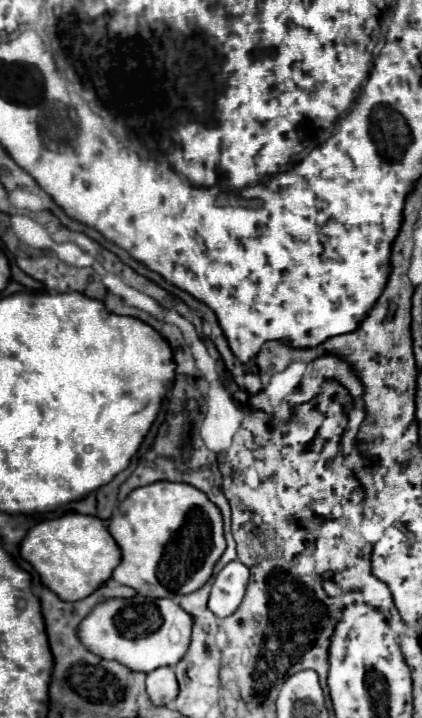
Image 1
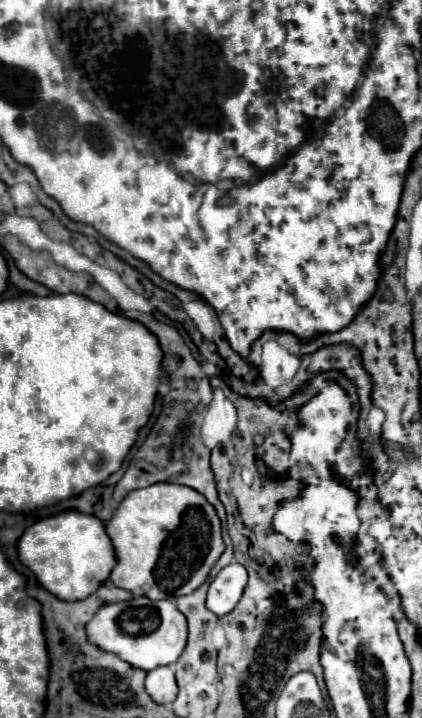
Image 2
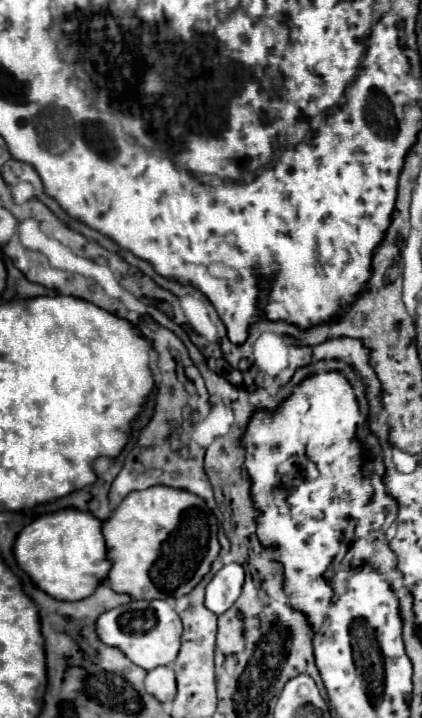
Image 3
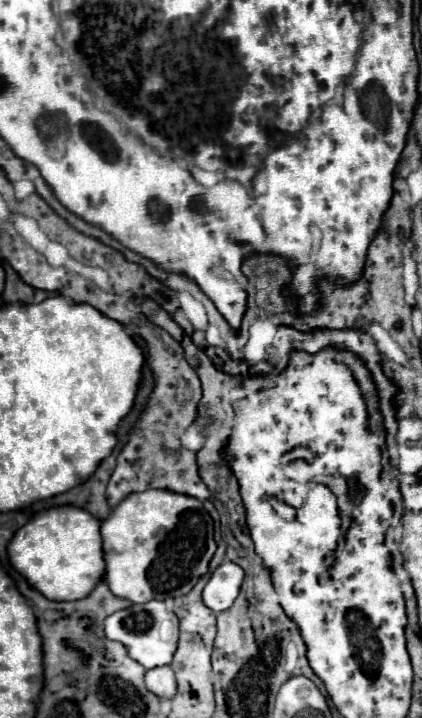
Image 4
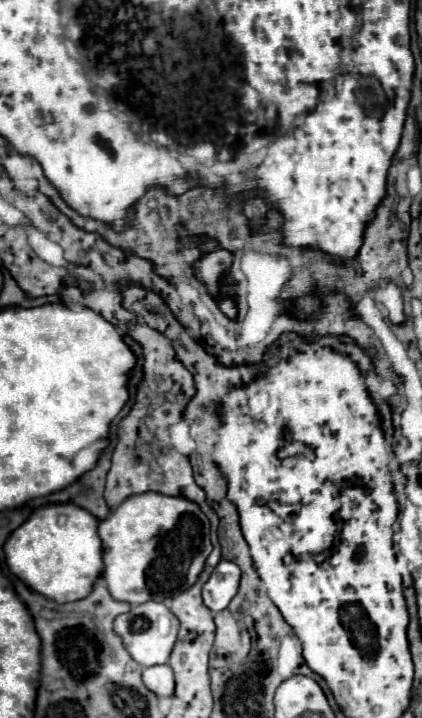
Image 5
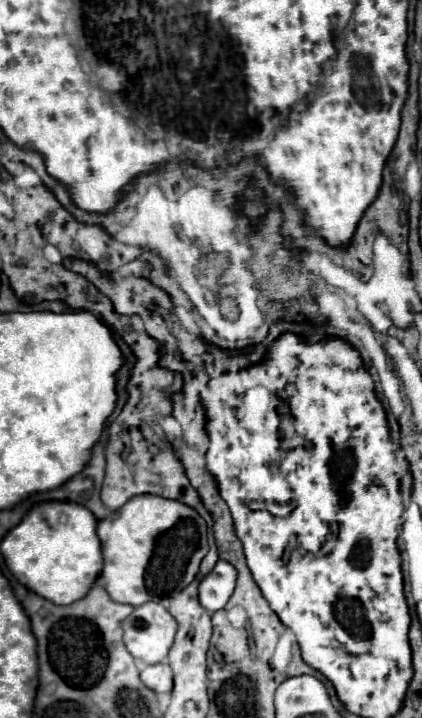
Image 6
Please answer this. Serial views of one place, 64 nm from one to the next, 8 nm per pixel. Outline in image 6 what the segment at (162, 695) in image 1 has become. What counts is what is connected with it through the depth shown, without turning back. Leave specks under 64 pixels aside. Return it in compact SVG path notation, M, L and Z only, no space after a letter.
M152 664L140 672L142 682L154 692L170 692L172 690L172 668L168 664Z

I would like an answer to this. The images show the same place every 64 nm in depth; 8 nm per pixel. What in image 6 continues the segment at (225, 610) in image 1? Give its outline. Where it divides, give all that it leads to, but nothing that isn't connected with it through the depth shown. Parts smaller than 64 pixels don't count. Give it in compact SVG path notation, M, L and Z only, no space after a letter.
M218 560L214 570L200 582L200 604L208 612L222 610L236 586L236 568L226 560Z

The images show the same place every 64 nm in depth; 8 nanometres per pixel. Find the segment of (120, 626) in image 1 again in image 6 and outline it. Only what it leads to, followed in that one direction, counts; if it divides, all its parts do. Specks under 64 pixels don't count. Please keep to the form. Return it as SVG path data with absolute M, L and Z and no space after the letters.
M156 602L136 606L134 612L120 622L124 644L134 658L146 664L164 662L176 634L176 620Z

